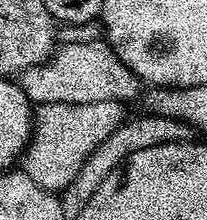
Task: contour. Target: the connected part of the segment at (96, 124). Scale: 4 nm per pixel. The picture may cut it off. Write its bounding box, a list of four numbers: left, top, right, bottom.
[20,100,128,194]

